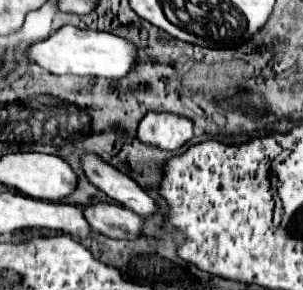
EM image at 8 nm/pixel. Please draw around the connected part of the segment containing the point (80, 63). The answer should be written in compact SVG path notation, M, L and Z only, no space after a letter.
M63 25L57 29L49 39L37 41L25 49L25 55L37 67L55 73L55 75L93 75L93 77L107 77L107 79L121 79L133 69L135 59L135 45L129 41L101 31L79 29L73 25Z

